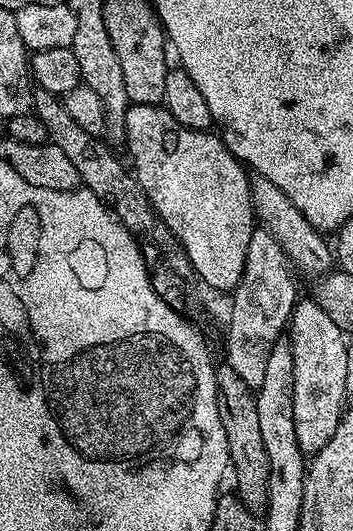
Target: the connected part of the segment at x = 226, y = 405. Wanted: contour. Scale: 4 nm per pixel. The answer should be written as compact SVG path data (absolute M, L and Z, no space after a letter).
M226 362L215 369L217 394L219 395L219 417L221 426L225 426L225 442L231 455L230 471L235 472L235 488L240 502L250 512L266 513L269 498L269 454L265 454L265 441L261 439L261 422L257 418L255 392L241 378L237 378L237 370L233 370Z

